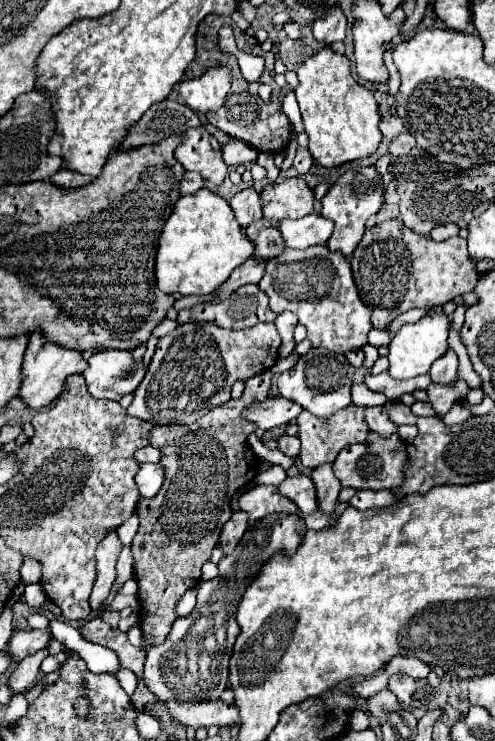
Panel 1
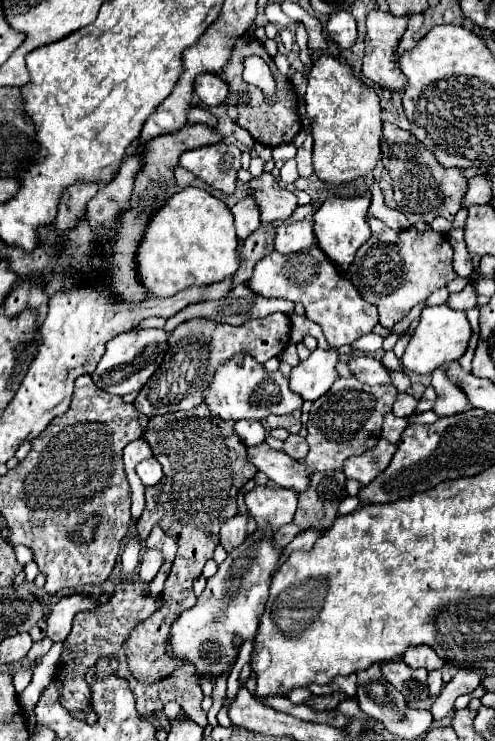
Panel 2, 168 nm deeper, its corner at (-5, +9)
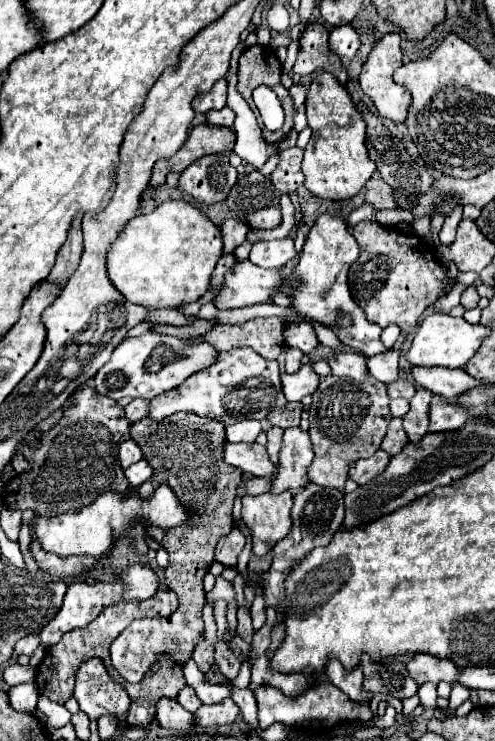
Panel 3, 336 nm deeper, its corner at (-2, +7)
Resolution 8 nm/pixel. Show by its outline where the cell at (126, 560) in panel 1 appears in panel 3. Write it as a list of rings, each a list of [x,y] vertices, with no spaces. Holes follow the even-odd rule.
[[[125,440],[125,442],[121,444],[121,450],[119,450],[119,462],[121,462],[123,468],[131,466],[133,462],[137,462],[137,460],[141,460],[141,458],[143,458],[143,454],[141,454],[141,450],[137,448],[137,444],[135,444],[133,440]]]

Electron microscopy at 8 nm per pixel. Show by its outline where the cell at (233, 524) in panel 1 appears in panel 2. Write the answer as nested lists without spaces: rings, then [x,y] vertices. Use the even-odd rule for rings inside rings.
[[[236,514],[228,522],[224,522],[220,530],[220,544],[224,550],[232,550],[232,546],[238,546],[246,538],[246,524],[248,524],[248,514]]]

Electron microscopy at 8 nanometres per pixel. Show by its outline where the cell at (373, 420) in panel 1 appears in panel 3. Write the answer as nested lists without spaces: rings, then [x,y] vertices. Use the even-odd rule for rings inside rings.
[[[393,418],[391,424],[389,424],[389,430],[387,430],[387,436],[381,444],[381,450],[385,450],[389,456],[395,456],[403,450],[405,444],[409,444],[409,438],[407,438],[407,432],[403,430],[401,426],[401,418]]]

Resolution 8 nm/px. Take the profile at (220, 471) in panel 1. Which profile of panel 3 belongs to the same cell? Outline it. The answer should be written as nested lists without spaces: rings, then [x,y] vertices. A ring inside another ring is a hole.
[[[177,412],[169,420],[139,420],[131,426],[131,438],[143,452],[143,458],[153,468],[153,476],[139,486],[141,496],[151,496],[161,484],[169,484],[177,498],[193,512],[189,524],[171,528],[169,532],[147,532],[149,538],[163,542],[169,552],[169,566],[165,568],[165,584],[179,596],[179,608],[169,618],[143,618],[135,620],[125,632],[111,644],[111,664],[127,680],[139,682],[157,660],[159,654],[173,656],[183,664],[193,654],[193,646],[203,634],[201,610],[205,604],[203,578],[209,566],[215,562],[213,552],[221,536],[227,536],[233,528],[231,508],[235,500],[235,488],[241,482],[241,472],[225,464],[221,448],[225,444],[225,426],[217,420],[205,420],[201,416],[189,416],[189,412]]]

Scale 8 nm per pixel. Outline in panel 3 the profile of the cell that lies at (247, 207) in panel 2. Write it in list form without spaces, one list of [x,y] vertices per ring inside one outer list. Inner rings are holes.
[[[229,218],[225,220],[225,224],[221,224],[221,236],[223,236],[223,254],[231,254],[239,244],[245,242],[245,236],[249,232],[249,226]]]

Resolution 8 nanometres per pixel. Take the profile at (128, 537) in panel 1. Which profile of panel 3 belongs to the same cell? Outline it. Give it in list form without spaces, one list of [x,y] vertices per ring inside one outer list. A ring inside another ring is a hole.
[[[139,460],[139,462],[131,464],[131,466],[125,470],[125,476],[127,476],[127,480],[129,480],[129,484],[131,484],[133,488],[137,488],[137,486],[141,486],[145,480],[149,480],[149,474],[153,474],[153,470],[149,468],[147,460]]]

